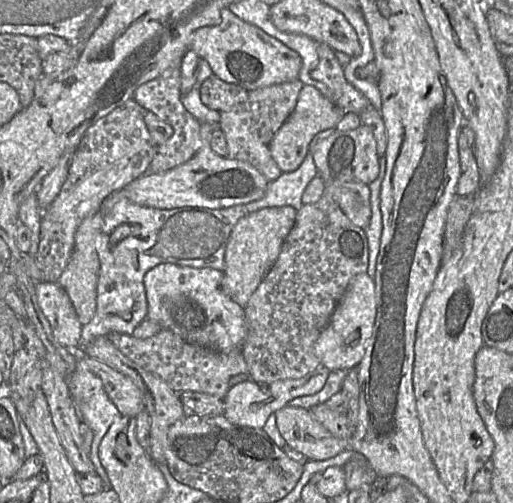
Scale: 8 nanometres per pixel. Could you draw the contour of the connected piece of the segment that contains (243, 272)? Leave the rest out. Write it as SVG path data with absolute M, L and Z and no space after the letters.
M291 206L263 208L242 217L233 227L225 251L221 287L242 308L276 261L294 225L296 213L297 210Z

